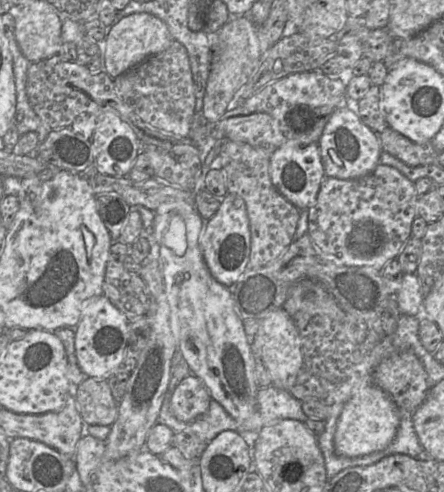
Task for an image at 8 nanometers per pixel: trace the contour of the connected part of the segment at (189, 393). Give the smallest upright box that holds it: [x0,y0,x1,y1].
[170,374,210,422]

